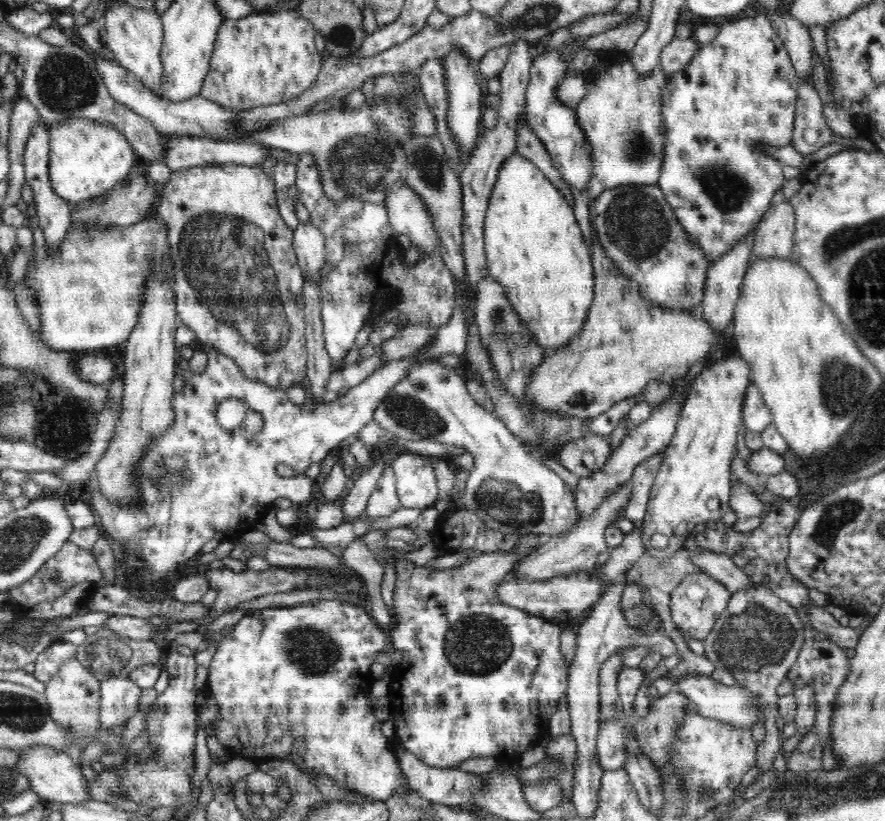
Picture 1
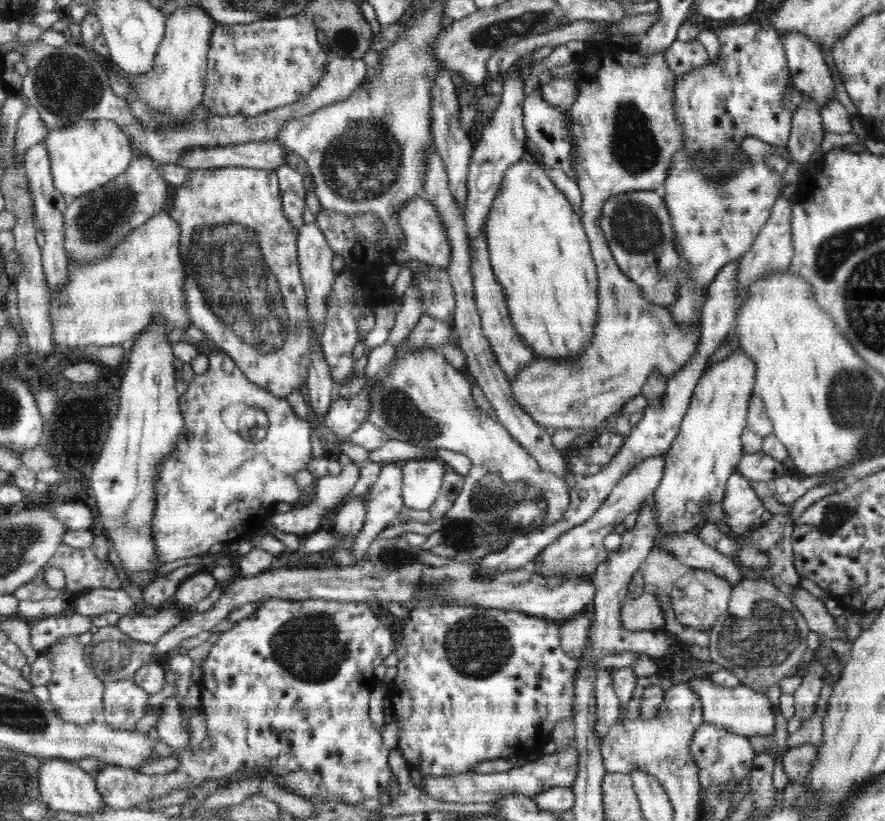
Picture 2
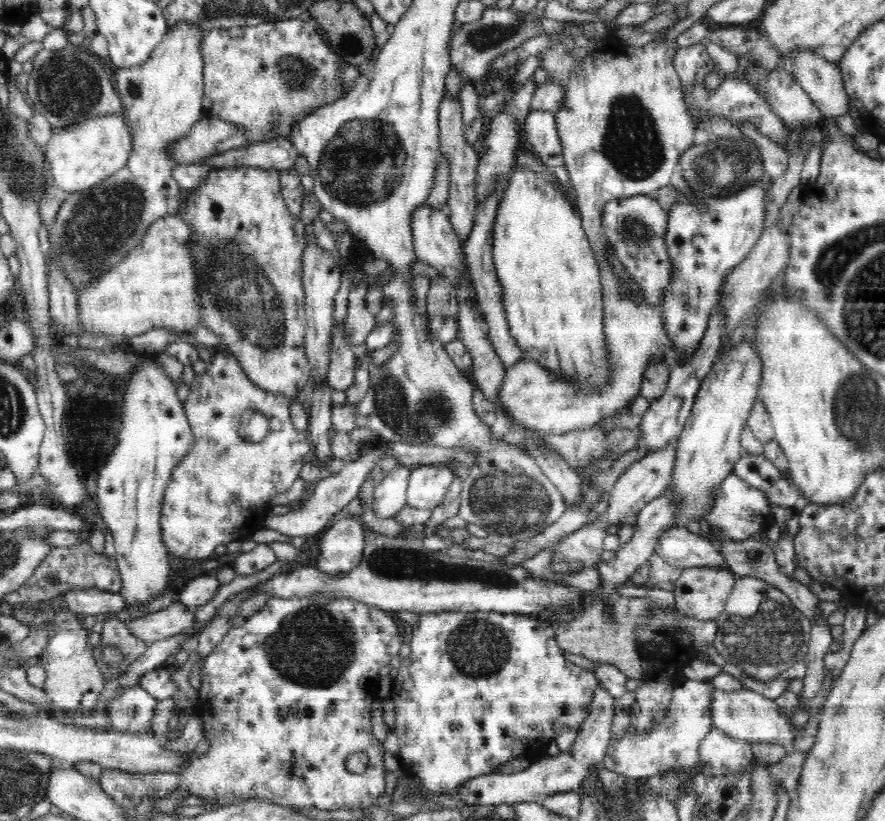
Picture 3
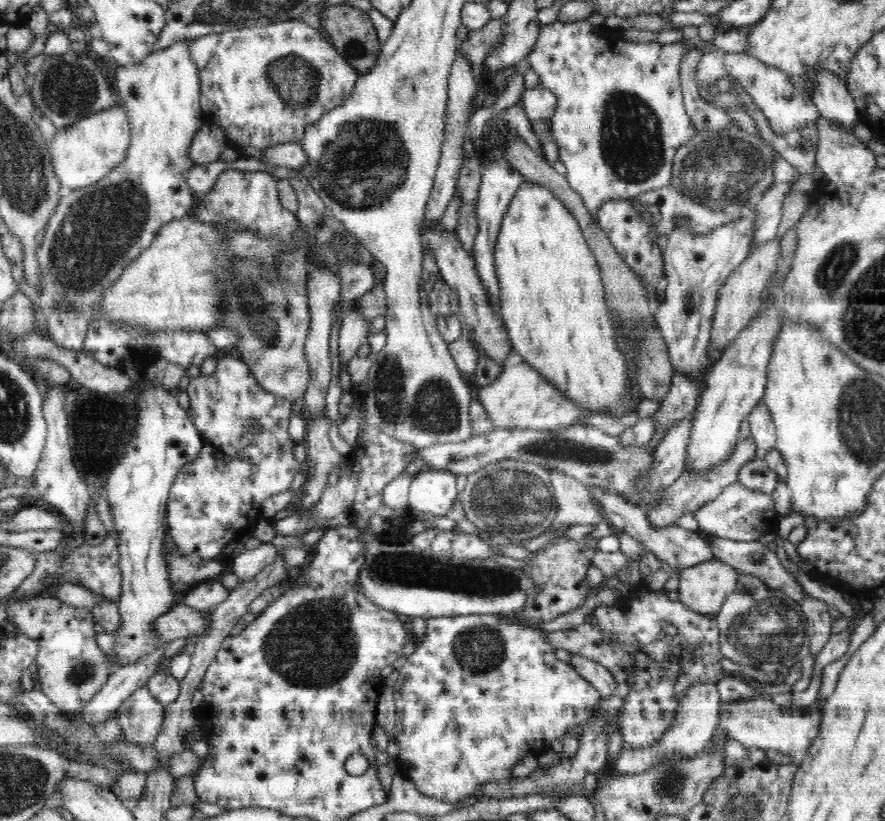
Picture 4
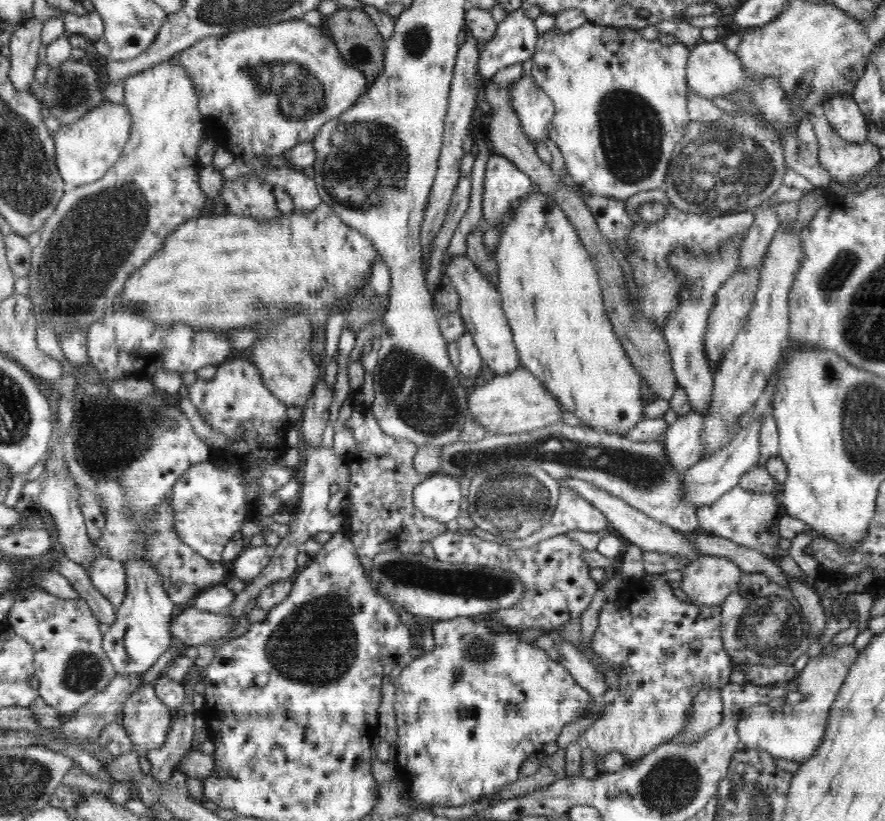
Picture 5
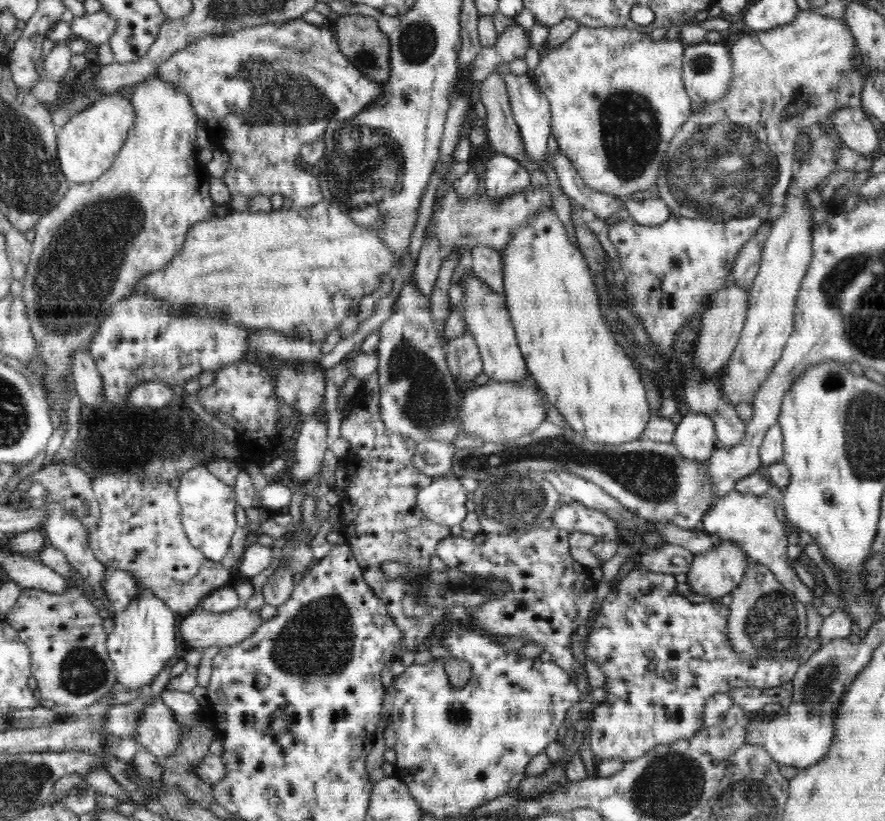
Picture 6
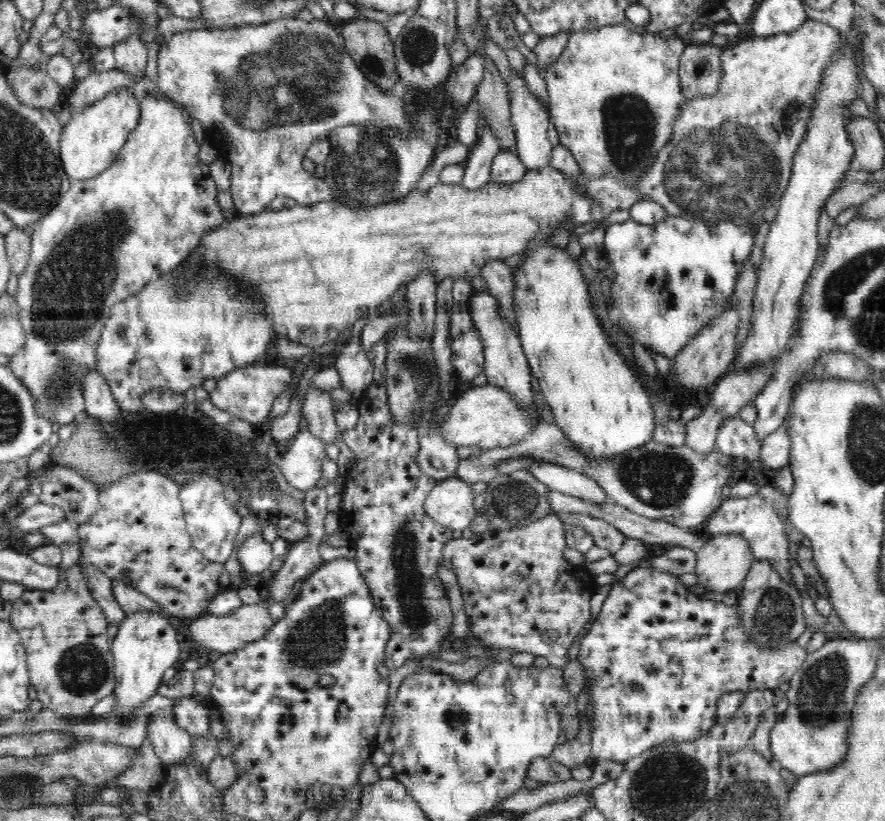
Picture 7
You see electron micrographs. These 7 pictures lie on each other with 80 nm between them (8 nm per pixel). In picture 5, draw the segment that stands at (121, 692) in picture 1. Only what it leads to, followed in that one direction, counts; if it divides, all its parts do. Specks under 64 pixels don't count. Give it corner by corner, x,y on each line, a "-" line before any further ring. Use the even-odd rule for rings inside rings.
154,683
142,686
123,704
121,725
140,756
158,748
168,734
172,710
154,692

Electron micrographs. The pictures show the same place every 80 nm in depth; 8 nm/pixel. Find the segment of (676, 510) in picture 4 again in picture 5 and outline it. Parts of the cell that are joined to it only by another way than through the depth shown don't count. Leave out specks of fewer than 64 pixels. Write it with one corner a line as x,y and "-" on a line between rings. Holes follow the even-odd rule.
775,371
768,380
768,386
756,401
756,405
751,410
751,419
747,423
747,428
740,429
738,434
735,434
732,441
718,452
714,452
709,458
702,459
697,464
694,464
684,474
683,498
685,502
691,502
694,506
708,506
716,502
723,494
732,490
739,485
740,478
758,466
760,459
760,428
762,428
762,419
772,417
772,400
774,400
774,391
777,387
777,374

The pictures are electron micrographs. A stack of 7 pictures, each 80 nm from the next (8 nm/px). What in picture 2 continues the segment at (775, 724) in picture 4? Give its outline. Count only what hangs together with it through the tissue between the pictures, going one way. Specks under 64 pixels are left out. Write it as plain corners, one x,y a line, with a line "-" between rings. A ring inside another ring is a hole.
698,677
688,681
688,687
698,697
702,705
702,714
706,723
724,727
730,732
750,738
754,735
774,735
776,716
774,707
769,697
758,694
755,690
745,685
734,688
722,687
715,684
708,677

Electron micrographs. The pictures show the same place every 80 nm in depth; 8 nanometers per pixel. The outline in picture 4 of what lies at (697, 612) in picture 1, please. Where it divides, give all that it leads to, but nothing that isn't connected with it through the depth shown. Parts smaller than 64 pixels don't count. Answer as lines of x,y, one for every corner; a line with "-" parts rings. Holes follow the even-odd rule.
713,557
685,568
679,576
678,600
700,614
718,614
727,596
736,590
739,572

